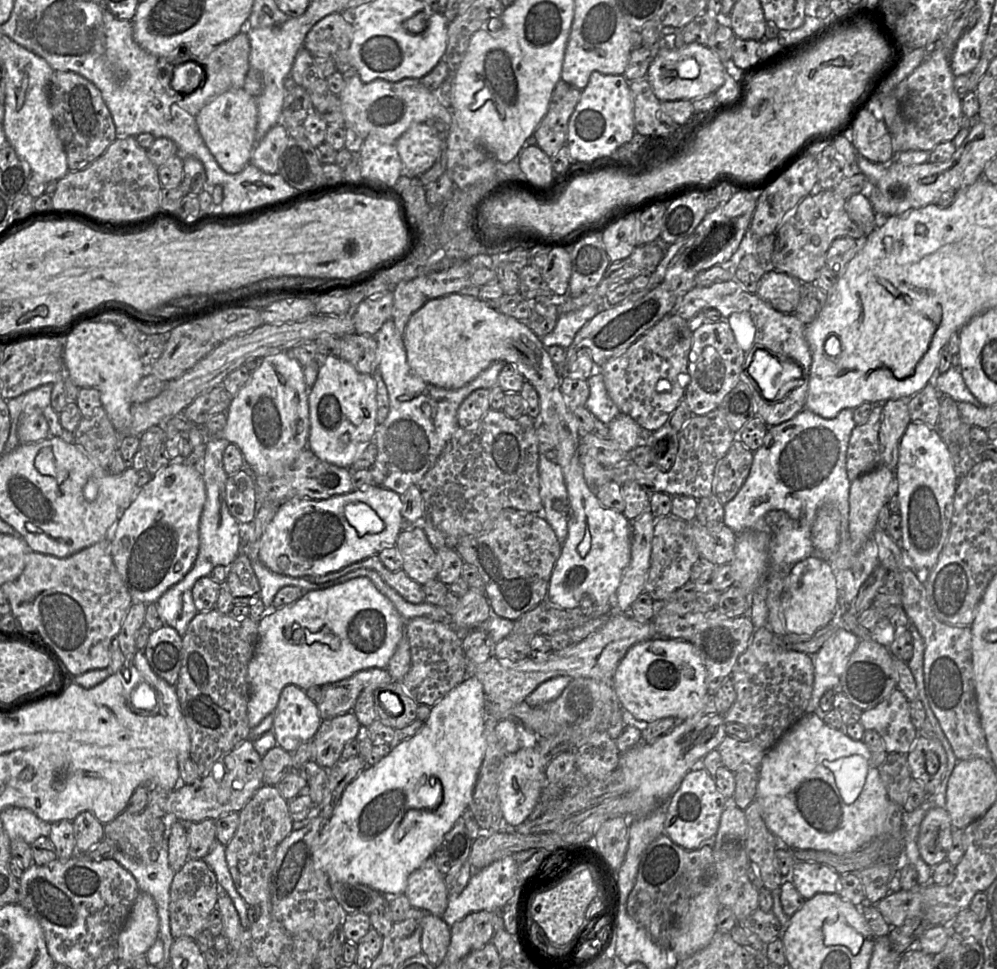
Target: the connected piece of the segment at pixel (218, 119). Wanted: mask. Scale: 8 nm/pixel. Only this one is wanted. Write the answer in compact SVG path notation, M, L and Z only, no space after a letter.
M243 88L229 90L206 104L195 116L198 130L206 146L219 166L229 174L241 172L250 163L251 154L255 147L258 121L255 98Z

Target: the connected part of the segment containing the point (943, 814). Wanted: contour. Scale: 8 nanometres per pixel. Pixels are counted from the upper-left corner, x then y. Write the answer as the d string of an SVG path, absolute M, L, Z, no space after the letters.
M931 807L926 813L921 822L919 835L918 835L918 850L920 856L930 867L935 867L941 862L945 861L952 844L952 831L951 819L946 808Z

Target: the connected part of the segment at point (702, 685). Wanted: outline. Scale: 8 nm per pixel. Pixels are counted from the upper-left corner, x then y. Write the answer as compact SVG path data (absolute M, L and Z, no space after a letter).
M654 637L633 645L619 662L612 677L612 686L617 699L624 710L635 719L645 722L673 717L682 721L702 714L706 687L706 668L698 650L693 644L685 640Z

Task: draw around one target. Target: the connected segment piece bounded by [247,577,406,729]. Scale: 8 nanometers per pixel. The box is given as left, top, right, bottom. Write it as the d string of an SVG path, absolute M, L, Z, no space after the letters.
M367 577L354 578L323 590L304 592L297 601L264 616L258 623L258 642L247 673L250 686L247 709L249 727L253 729L275 711L280 694L287 685L307 690L312 686L323 686L349 678L364 669L386 669L405 634L405 625L406 621L392 602Z

